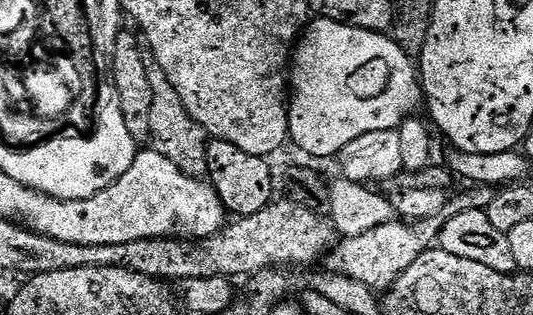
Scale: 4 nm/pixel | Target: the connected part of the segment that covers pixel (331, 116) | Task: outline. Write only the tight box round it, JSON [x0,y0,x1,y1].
[288,17,424,158]

